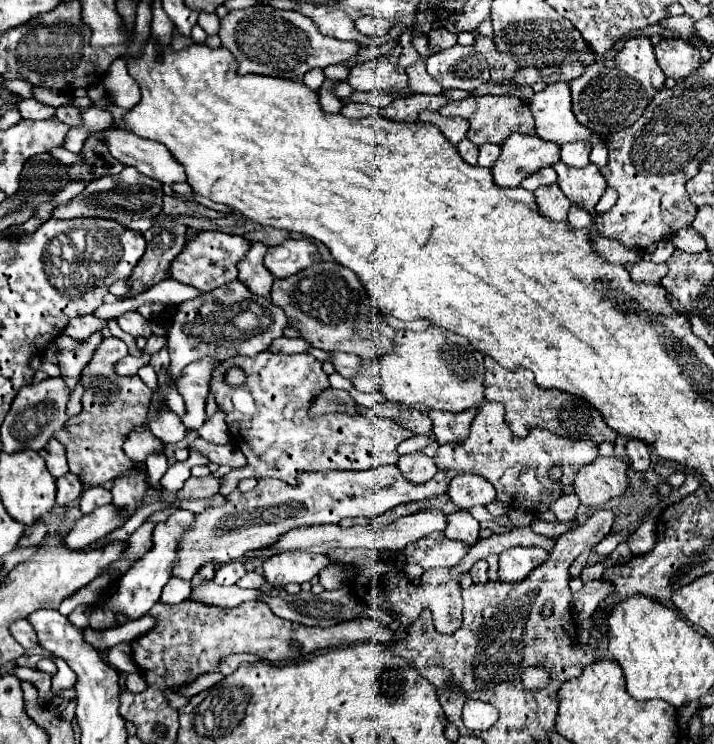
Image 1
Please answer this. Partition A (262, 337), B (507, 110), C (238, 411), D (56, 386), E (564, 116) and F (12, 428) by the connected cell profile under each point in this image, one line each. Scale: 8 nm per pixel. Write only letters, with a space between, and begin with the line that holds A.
A
B
C
D F
E

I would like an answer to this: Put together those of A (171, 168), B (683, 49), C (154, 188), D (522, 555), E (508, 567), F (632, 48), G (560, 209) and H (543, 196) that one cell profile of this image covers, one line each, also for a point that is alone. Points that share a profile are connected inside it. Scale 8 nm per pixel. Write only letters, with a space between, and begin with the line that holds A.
A
B
C
D E
F
G H

